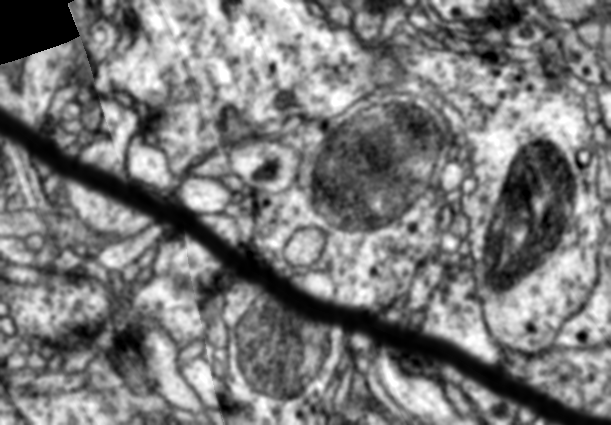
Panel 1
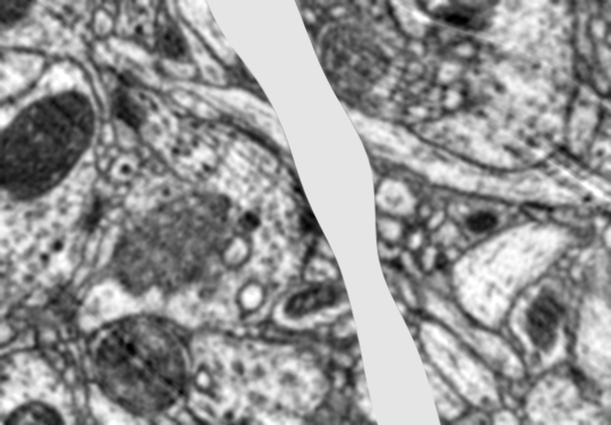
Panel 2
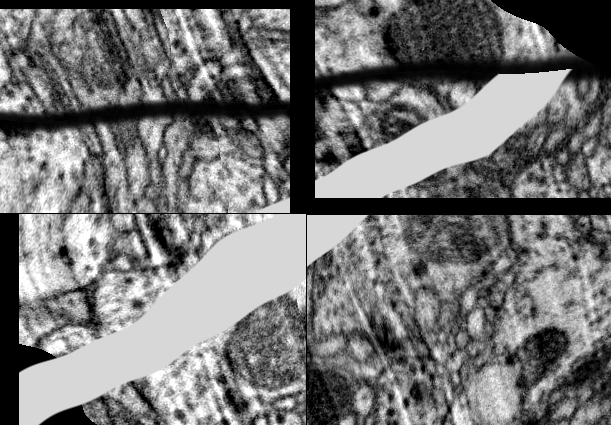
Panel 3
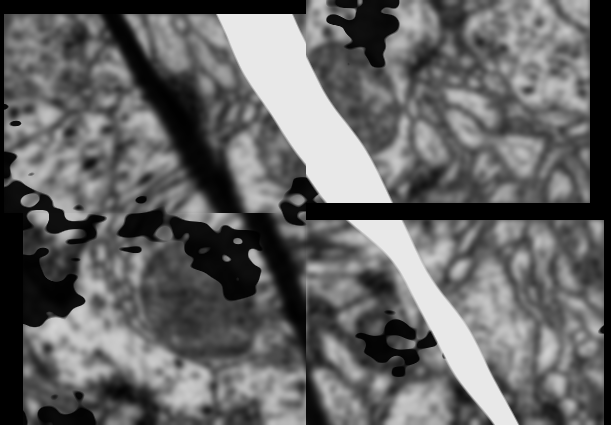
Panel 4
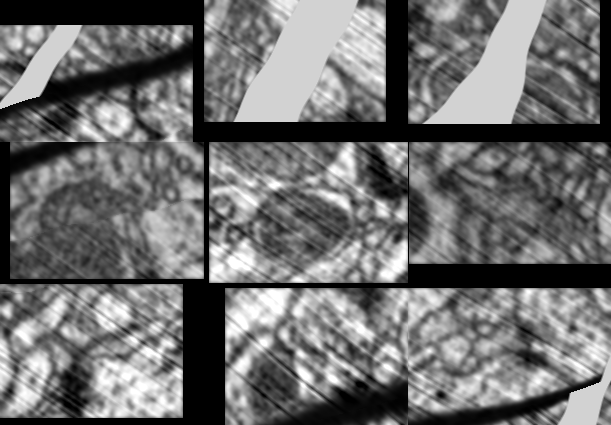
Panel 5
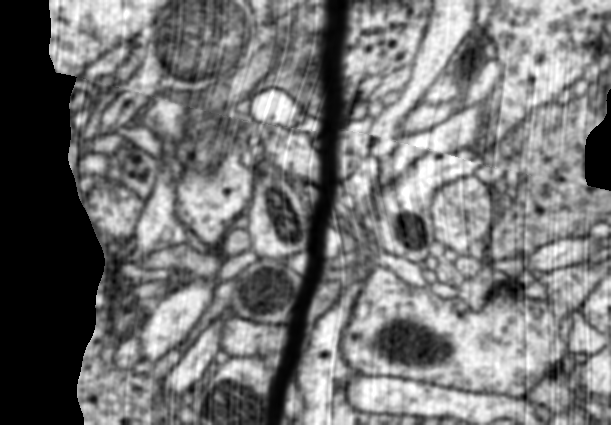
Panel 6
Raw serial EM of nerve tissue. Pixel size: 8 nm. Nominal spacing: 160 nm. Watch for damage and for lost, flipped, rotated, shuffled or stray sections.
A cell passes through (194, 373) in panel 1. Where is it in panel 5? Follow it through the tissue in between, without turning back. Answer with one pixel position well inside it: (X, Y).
(610, 248)

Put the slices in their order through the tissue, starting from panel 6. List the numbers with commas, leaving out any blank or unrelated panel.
6, 2, 5, 1, 4, 3

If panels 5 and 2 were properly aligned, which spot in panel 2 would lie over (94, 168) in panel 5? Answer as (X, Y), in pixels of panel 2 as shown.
(180, 177)

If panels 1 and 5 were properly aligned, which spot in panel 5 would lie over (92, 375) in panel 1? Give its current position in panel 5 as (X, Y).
(511, 326)

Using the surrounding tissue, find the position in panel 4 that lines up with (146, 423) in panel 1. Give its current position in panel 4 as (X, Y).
(498, 76)

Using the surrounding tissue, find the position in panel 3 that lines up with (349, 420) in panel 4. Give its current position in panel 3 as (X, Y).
(346, 30)

